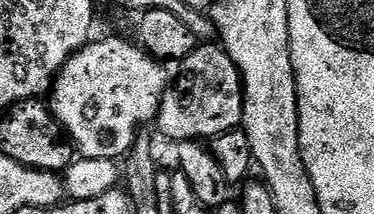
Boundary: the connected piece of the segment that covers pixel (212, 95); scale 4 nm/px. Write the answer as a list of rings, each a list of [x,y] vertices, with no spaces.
[[[199,45],[188,58],[181,60],[180,67],[182,72],[178,80],[175,83],[173,80],[172,86],[162,97],[156,127],[173,141],[209,141],[217,135],[235,130],[242,121],[242,75],[232,57],[228,57],[220,45]]]

